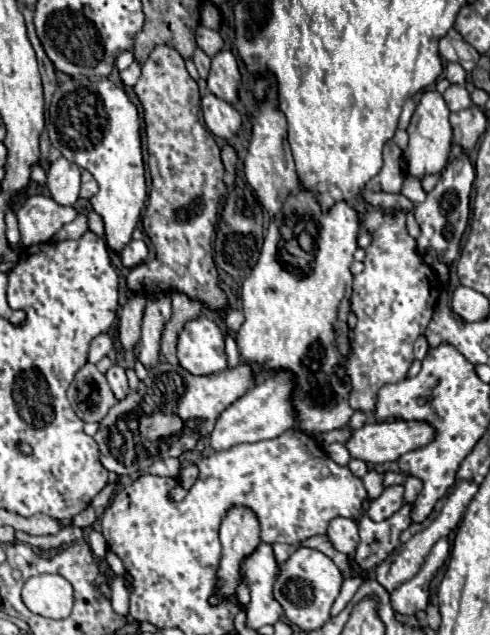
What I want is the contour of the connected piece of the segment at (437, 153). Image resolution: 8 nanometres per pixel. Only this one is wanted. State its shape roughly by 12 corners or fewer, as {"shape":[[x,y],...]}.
{"shape":[[426,91],[410,119],[408,173],[422,179],[446,167],[450,109]]}

